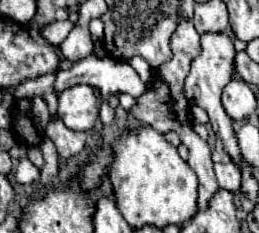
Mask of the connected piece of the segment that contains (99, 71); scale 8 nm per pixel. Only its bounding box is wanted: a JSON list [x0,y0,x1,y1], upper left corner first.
[53,57,147,97]

